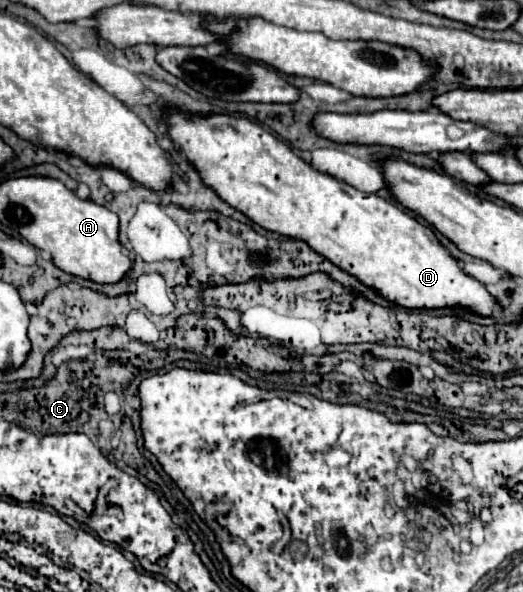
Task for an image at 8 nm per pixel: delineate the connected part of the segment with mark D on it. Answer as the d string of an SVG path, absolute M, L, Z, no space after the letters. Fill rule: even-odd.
M170 113L168 119L168 133L172 137L172 141L182 149L182 153L186 155L188 161L192 161L196 167L198 167L198 173L202 177L202 181L212 187L226 203L230 203L232 207L236 207L238 211L242 211L246 217L250 217L254 223L258 223L260 227L268 229L268 231L274 231L274 233L280 233L280 235L286 235L286 237L292 237L292 239L302 239L304 243L308 243L312 249L316 249L316 253L320 253L322 257L328 257L328 261L332 261L334 265L338 265L340 269L344 269L348 275L356 277L360 283L368 285L370 289L374 289L380 297L384 297L386 301L390 303L396 303L400 307L406 307L406 309L454 309L454 307L462 307L462 309L470 309L472 313L480 315L480 317L492 317L494 311L502 311L502 305L494 299L494 295L486 289L484 283L480 283L478 279L474 279L472 275L464 273L458 265L458 261L452 257L452 253L438 241L436 233L432 231L432 227L428 225L422 225L418 223L412 215L408 215L406 211L402 211L396 203L392 201L386 201L374 193L364 193L364 191L358 191L356 187L352 185L344 185L344 181L332 177L332 175L326 175L326 173L320 173L316 171L312 165L304 163L300 157L296 157L288 145L284 141L280 141L278 137L274 137L272 133L268 133L266 129L262 129L260 125L252 123L250 119L246 117L238 117L238 115L208 115L208 117L192 117L192 115L186 115L186 113Z

